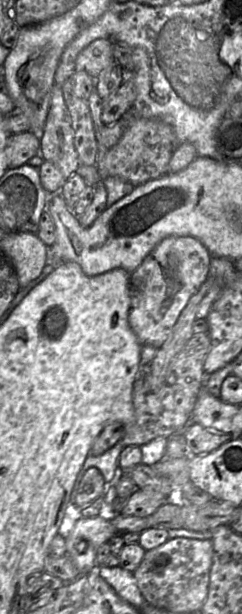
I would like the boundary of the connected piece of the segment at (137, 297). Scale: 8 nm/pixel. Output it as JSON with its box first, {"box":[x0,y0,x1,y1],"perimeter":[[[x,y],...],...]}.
{"box":[128,236,211,349],"perimeter":[[[169,236],[130,274],[128,321],[142,345],[158,349],[166,342],[190,298],[209,277],[211,259],[211,253],[197,238]]]}

